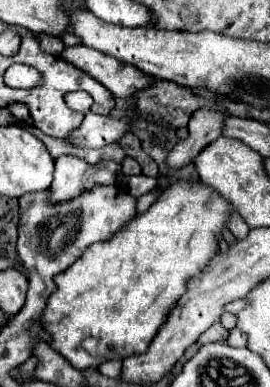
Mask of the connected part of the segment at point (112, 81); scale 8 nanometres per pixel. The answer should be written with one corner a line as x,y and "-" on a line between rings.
84,45
64,47
60,57
96,79
100,85
106,85
112,95
122,99
132,97
136,91
144,89
150,83
150,77
142,75
140,69
122,65
120,61

